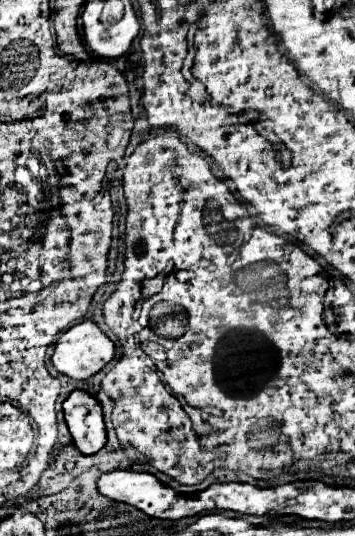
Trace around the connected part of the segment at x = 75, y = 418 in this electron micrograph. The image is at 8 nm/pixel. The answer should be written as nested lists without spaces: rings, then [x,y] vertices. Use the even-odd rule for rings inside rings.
[[[71,392],[71,396],[63,402],[63,412],[73,444],[81,454],[89,456],[105,446],[107,432],[103,424],[103,410],[89,392]]]

